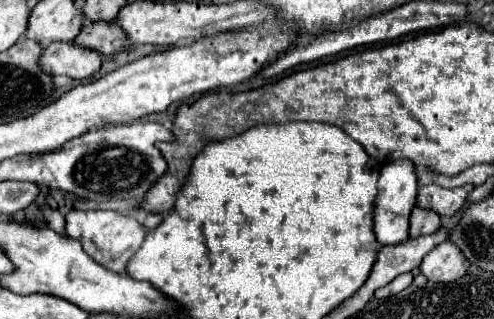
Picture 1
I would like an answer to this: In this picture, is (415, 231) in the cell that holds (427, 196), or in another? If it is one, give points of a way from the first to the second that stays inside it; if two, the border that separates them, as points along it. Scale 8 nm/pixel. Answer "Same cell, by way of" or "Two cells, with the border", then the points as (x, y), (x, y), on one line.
Two cells, with the border (415, 208), (427, 209), (433, 211), (434, 213), (438, 213), (438, 215), (440, 215), (440, 217), (445, 220)

